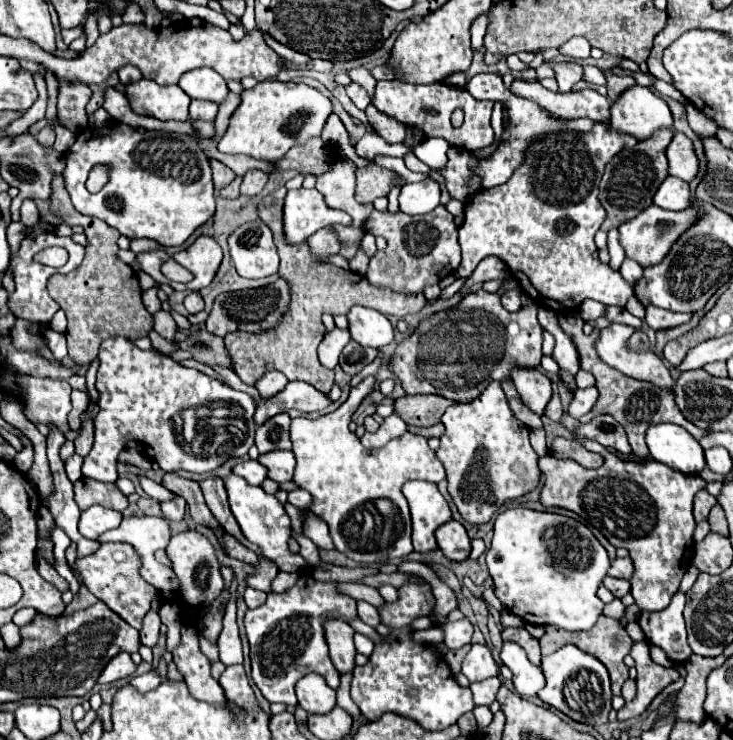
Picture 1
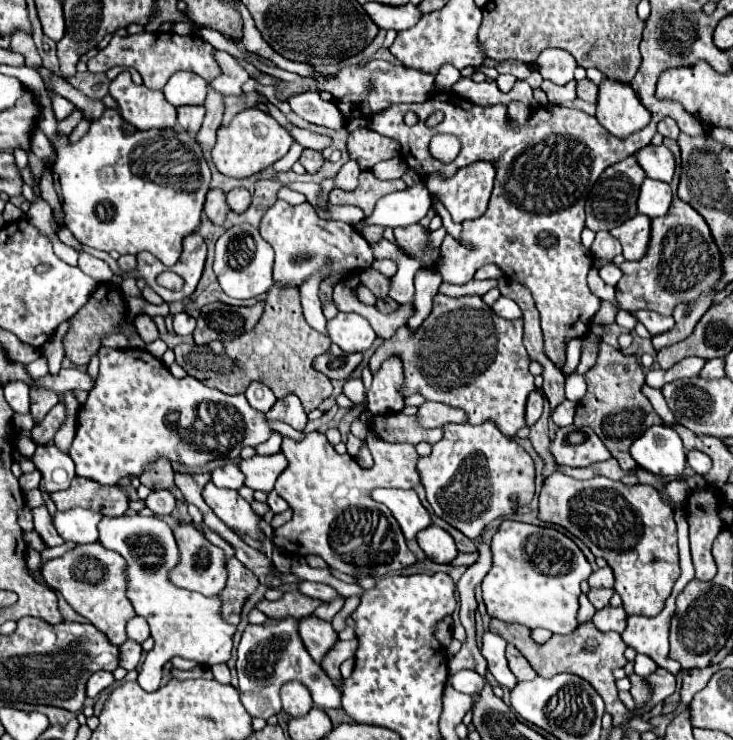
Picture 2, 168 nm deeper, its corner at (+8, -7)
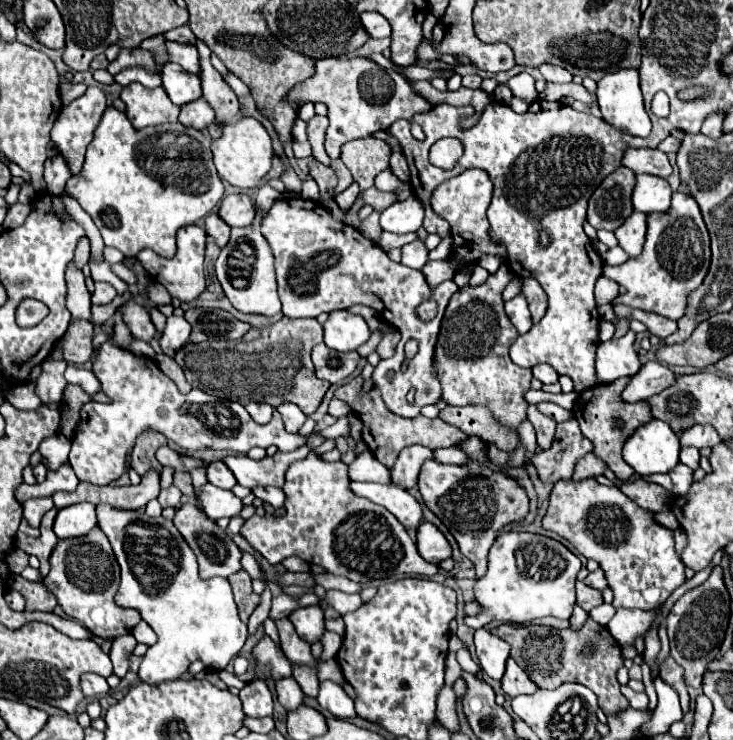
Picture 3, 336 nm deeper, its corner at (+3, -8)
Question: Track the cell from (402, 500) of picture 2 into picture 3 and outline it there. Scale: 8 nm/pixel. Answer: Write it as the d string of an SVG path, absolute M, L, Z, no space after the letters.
M352 482L350 488L354 494L364 496L374 504L380 504L386 510L390 510L404 524L404 528L418 528L424 520L420 502L408 490L402 490L392 484L374 482Z

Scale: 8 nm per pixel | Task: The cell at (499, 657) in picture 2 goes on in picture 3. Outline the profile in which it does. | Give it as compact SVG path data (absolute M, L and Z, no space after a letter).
M478 628L474 634L474 646L476 646L476 654L482 670L490 678L500 680L506 670L506 660L510 656L510 644L494 636L492 632Z

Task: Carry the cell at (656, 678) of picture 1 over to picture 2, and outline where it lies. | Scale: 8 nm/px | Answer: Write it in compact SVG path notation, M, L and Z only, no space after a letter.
M633 673L629 679L631 679L631 695L633 695L635 703L637 703L635 715L639 715L639 707L649 699L649 687L647 687L647 683L643 681L643 677L639 677L639 675L635 675L635 673Z

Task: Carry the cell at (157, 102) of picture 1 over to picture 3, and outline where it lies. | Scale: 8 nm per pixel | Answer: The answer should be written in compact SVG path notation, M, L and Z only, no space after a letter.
M132 82L122 88L120 98L126 104L128 120L138 130L162 122L176 122L180 114L180 106L172 104L162 86L150 90L138 82Z

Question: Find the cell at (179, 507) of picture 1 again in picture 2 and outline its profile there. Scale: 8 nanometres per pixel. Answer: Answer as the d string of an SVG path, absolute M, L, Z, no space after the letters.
M153 491L149 497L147 497L147 507L159 515L159 517L165 517L165 515L171 515L171 511L175 509L175 497L171 491Z

